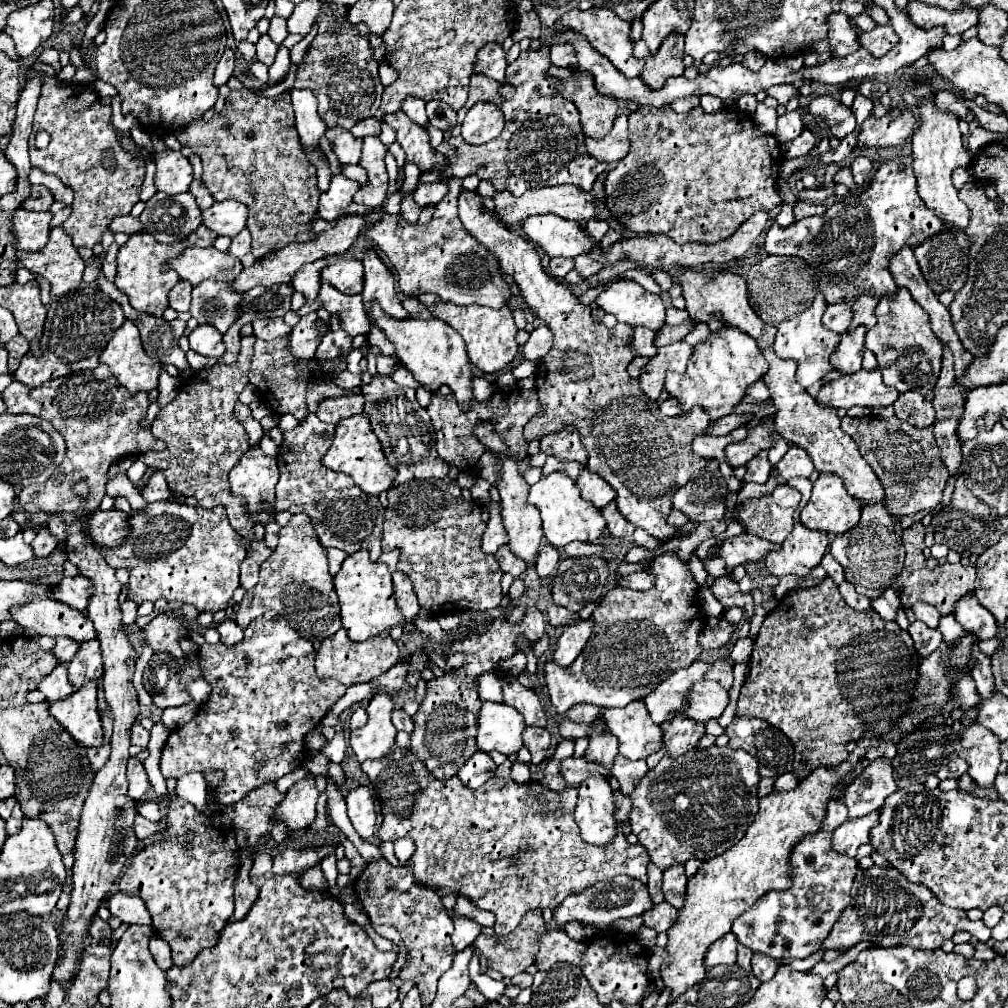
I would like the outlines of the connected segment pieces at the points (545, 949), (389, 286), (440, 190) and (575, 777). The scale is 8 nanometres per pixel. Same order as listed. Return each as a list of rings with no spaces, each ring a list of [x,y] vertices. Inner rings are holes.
[[[552,929],[546,931],[546,935],[542,935],[540,951],[536,955],[536,965],[540,971],[550,969],[558,961],[580,965],[584,953],[586,953],[584,941],[574,941],[562,929]]]
[[[368,249],[364,253],[364,291],[362,299],[366,303],[366,309],[370,307],[370,301],[378,301],[382,311],[388,313],[394,319],[408,317],[404,307],[400,305],[400,299],[394,291],[394,277],[384,265],[384,261],[376,255],[374,249]]]
[[[438,181],[438,183],[420,183],[414,189],[414,201],[420,207],[424,207],[424,205],[436,205],[436,203],[442,201],[446,191],[448,191],[448,185],[444,181]]]
[[[568,757],[568,759],[560,761],[560,775],[564,777],[564,781],[570,787],[582,783],[582,779],[586,779],[586,775],[590,775],[590,773],[606,775],[606,771],[602,767],[598,767],[598,763],[590,763],[584,757]]]

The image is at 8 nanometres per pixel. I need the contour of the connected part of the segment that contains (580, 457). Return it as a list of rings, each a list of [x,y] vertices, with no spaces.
[[[570,425],[556,433],[544,435],[540,439],[540,449],[546,455],[556,455],[566,461],[578,461],[582,465],[586,465],[586,461],[588,461],[588,455],[586,455],[584,445],[580,443],[578,431],[574,431],[574,427],[570,427]]]

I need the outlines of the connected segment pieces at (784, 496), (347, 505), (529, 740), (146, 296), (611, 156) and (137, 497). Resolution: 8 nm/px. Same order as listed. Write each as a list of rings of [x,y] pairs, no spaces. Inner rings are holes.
[[[776,485],[770,495],[746,499],[736,509],[736,521],[746,533],[752,533],[770,543],[782,543],[792,531],[794,513],[800,505],[802,493],[790,485]]]
[[[314,413],[298,423],[292,431],[284,431],[284,441],[278,449],[278,469],[280,481],[276,485],[276,511],[306,513],[318,533],[322,547],[336,547],[344,553],[354,553],[368,549],[370,559],[376,561],[382,553],[382,521],[384,507],[378,497],[362,493],[346,473],[334,473],[322,465],[322,455],[334,439],[334,425],[320,421]]]
[[[526,727],[522,737],[524,747],[532,753],[532,763],[542,763],[550,747],[550,733],[544,727]]]
[[[200,225],[194,233],[190,233],[184,241],[172,243],[172,245],[162,245],[158,243],[150,233],[140,231],[130,235],[130,239],[118,249],[118,273],[116,273],[116,287],[128,295],[130,305],[138,311],[138,313],[150,313],[154,317],[162,317],[164,309],[168,307],[168,291],[180,281],[178,275],[162,275],[160,273],[160,265],[174,257],[176,253],[184,251],[186,247],[210,247],[214,245],[216,235],[206,229],[204,225]]]
[[[618,115],[614,119],[612,131],[604,139],[586,139],[586,151],[596,157],[598,161],[604,161],[608,167],[614,167],[620,159],[626,157],[628,151],[628,125],[626,115]]]
[[[124,473],[114,475],[112,479],[108,479],[108,483],[106,483],[106,495],[110,497],[125,497],[134,511],[140,511],[140,509],[143,509],[147,505],[138,489],[135,488],[134,484]]]

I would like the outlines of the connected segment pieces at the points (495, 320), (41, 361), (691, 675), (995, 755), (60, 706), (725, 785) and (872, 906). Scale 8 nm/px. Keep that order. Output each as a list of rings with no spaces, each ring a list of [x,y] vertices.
[[[422,293],[418,297],[420,303],[424,303],[426,307],[430,307],[430,311],[434,311],[434,317],[442,319],[444,323],[448,323],[452,329],[456,329],[462,339],[466,341],[466,349],[468,349],[468,357],[470,361],[482,369],[484,373],[494,373],[494,371],[502,371],[516,355],[518,343],[514,339],[516,335],[516,327],[512,321],[512,309],[508,305],[500,307],[500,309],[486,309],[482,305],[468,305],[468,307],[456,307],[450,303],[444,303],[442,299],[438,299],[438,295],[434,293]]]
[[[82,285],[74,293],[52,299],[52,303],[48,305],[48,317],[40,341],[42,355],[34,361],[30,361],[30,357],[24,357],[14,373],[14,379],[22,381],[28,387],[38,387],[48,379],[64,377],[80,369],[94,369],[98,365],[98,355],[102,353],[102,347],[106,347],[114,331],[124,321],[126,317],[120,303],[112,301],[98,287]]]
[[[698,659],[690,667],[678,669],[656,691],[652,691],[650,695],[644,697],[648,713],[650,713],[650,717],[654,717],[656,725],[664,723],[668,719],[668,713],[676,713],[684,705],[682,697],[688,691],[688,687],[694,681],[702,681],[704,673],[710,667],[712,667],[712,663],[704,663],[704,661]]]
[[[970,723],[962,731],[960,745],[960,757],[968,763],[968,775],[978,787],[992,787],[998,765],[1002,763],[998,751],[1000,739],[992,731],[978,727],[978,723]]]
[[[88,681],[78,691],[50,705],[50,715],[84,747],[102,745],[102,719],[98,711],[98,683]]]
[[[708,747],[708,749],[690,749],[686,755],[680,755],[678,759],[670,759],[664,755],[660,763],[646,773],[642,783],[634,789],[632,799],[632,811],[630,811],[630,827],[632,833],[638,837],[638,843],[646,847],[650,859],[660,869],[672,867],[674,863],[686,863],[688,859],[712,859],[726,849],[730,849],[742,835],[746,833],[746,827],[754,821],[754,815],[758,811],[758,769],[756,759],[752,759],[742,749],[730,749],[730,747]]]
[[[892,867],[858,871],[852,885],[852,895],[854,899],[850,907],[846,907],[830,935],[824,939],[826,949],[850,949],[864,939],[876,943],[878,947],[910,945],[918,949],[938,949],[946,939],[952,939],[952,935],[958,931],[958,923],[966,919],[966,911],[942,907],[930,889],[926,889],[922,883],[906,881],[906,877]]]

